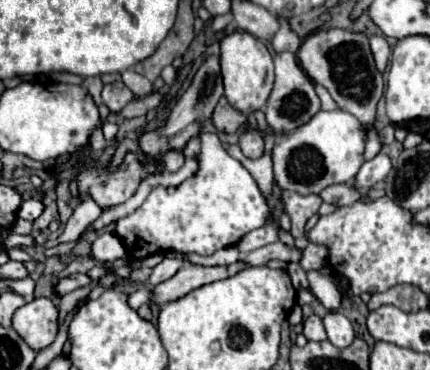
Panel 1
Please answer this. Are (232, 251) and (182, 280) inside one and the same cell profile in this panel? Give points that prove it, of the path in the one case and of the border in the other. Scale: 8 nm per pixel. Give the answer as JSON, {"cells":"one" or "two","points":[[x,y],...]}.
{"cells":"two","points":[[187,261],[190,261],[191,263],[197,265],[209,267],[230,265],[241,261]]}

